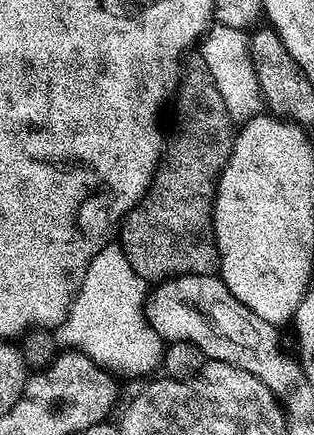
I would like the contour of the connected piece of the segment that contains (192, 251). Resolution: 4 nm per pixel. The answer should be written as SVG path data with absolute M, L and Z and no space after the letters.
M199 51L188 52L182 62L173 109L174 105L175 130L166 138L163 156L159 159L151 186L148 187L147 194L123 216L117 229L117 244L125 251L129 267L133 267L133 271L137 271L137 275L141 275L148 283L185 275L214 277L219 272L219 248L215 242L215 190L219 187L219 176L229 163L237 125L226 110L208 64Z

